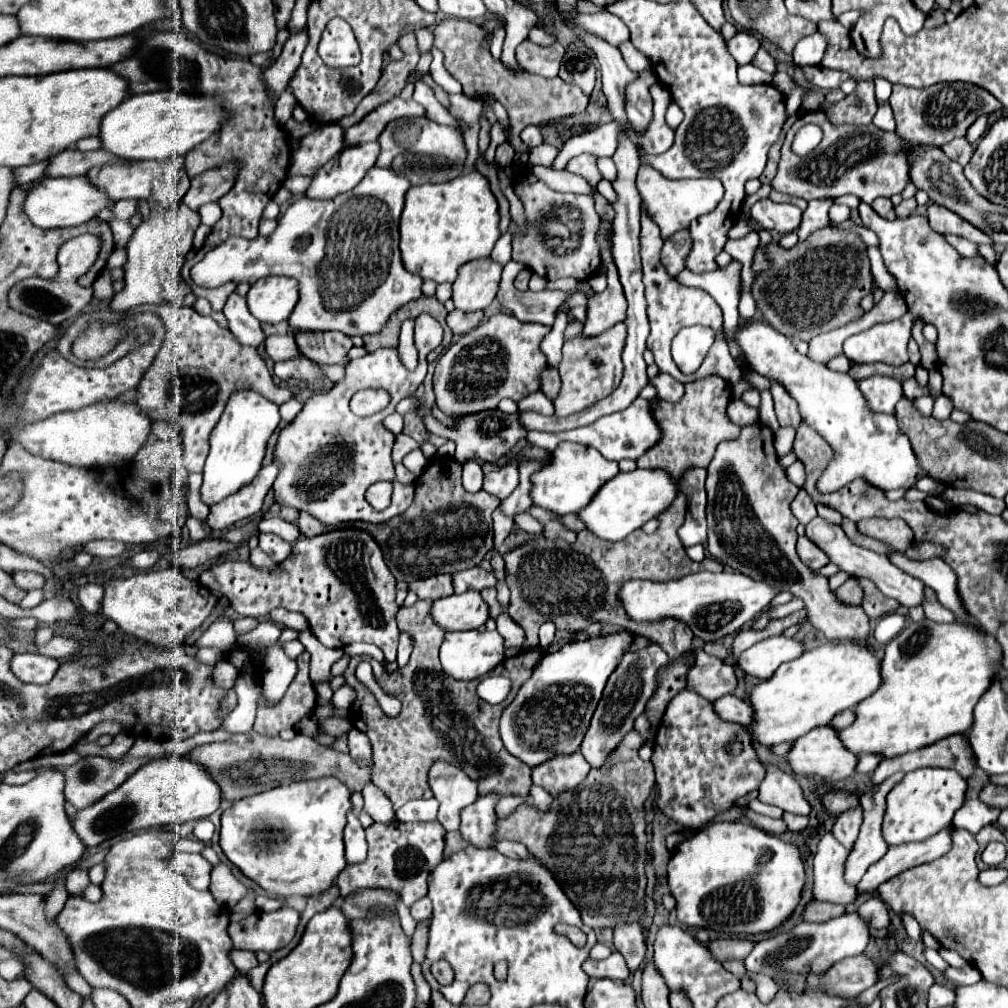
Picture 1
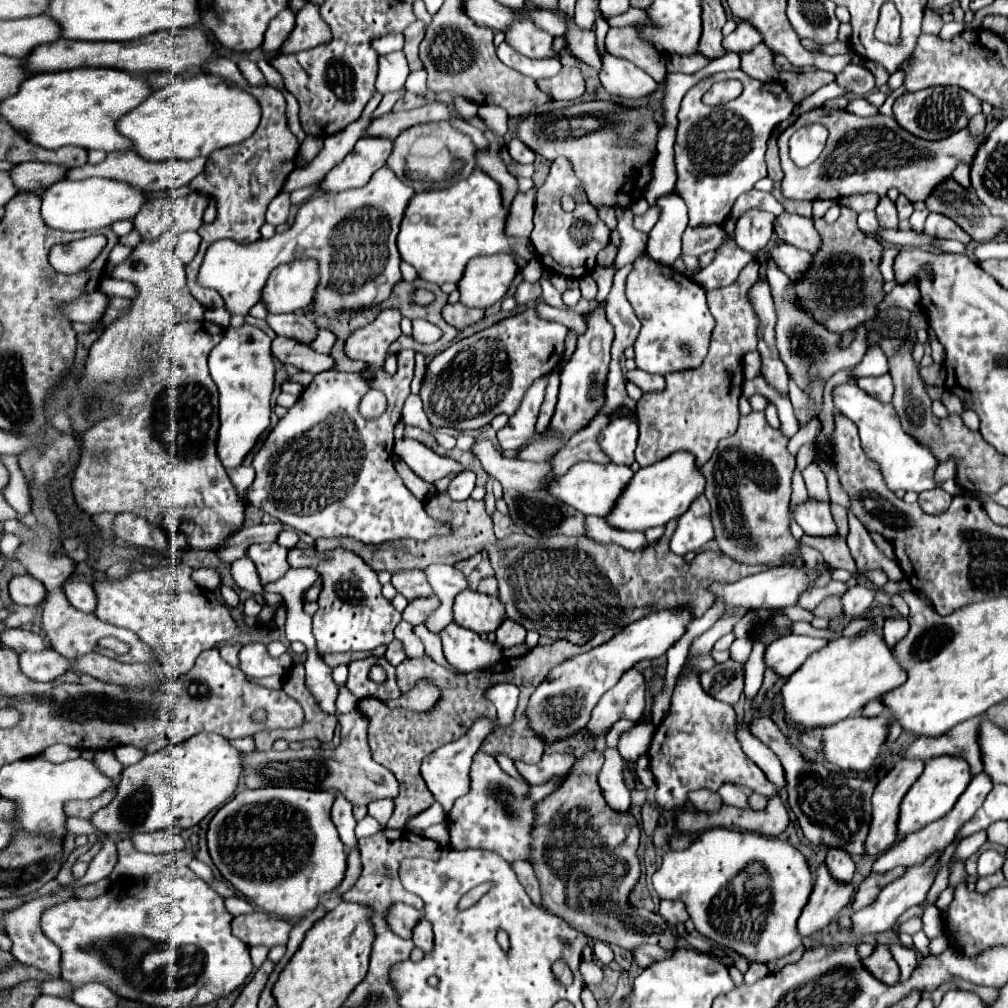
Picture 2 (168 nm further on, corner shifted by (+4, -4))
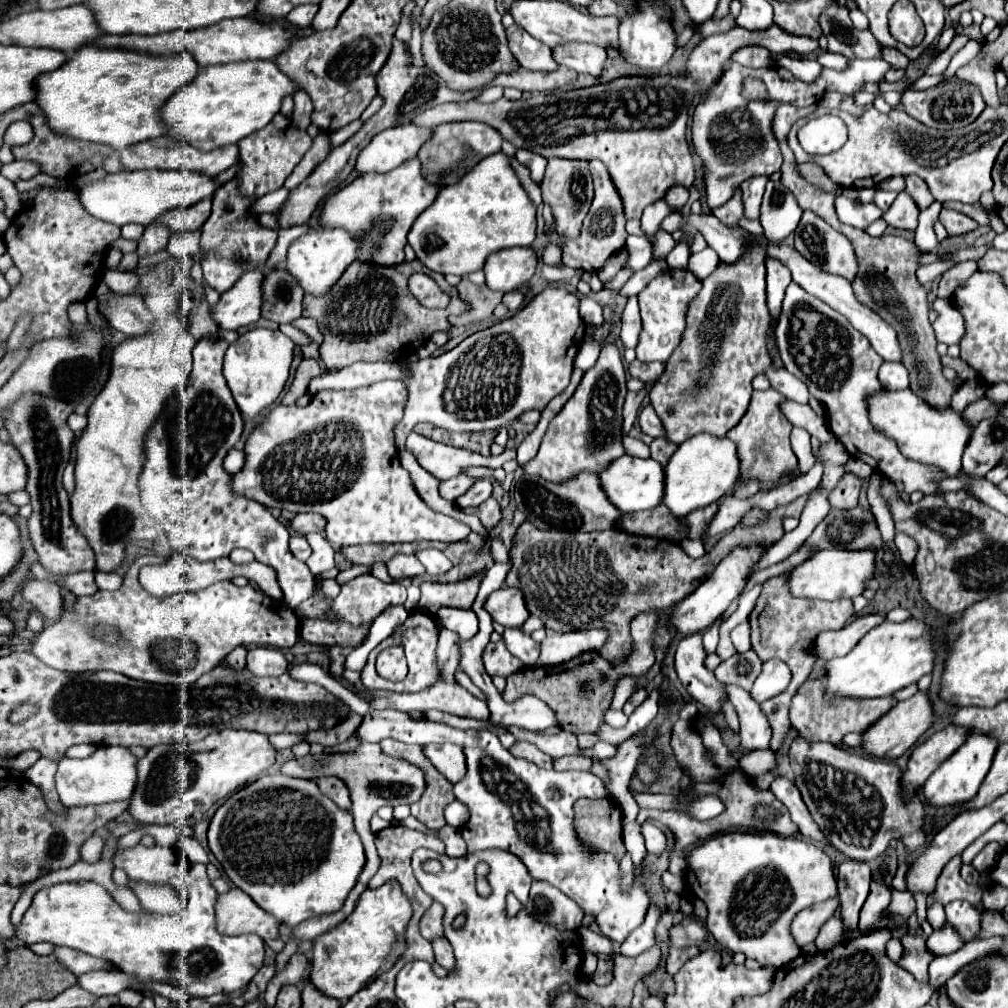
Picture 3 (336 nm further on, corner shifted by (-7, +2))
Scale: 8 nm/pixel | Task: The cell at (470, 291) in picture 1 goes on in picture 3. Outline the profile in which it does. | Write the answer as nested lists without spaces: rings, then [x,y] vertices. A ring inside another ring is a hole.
[[[531,247],[497,251],[485,263],[487,285],[501,293],[519,289],[537,271],[537,261],[537,253]]]

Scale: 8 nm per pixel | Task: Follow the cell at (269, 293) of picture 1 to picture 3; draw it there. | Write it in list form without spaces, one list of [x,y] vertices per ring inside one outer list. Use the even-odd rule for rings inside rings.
[[[313,215],[307,221],[305,235],[301,235],[289,245],[285,267],[307,293],[321,295],[327,293],[337,283],[341,273],[357,259],[357,249],[359,249],[359,241],[353,235],[349,235],[345,229],[323,227],[319,217]]]

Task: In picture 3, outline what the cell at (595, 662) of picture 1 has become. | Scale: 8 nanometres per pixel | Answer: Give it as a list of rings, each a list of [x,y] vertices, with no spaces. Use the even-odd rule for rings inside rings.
[[[751,543],[751,545],[739,545],[735,549],[731,549],[731,553],[715,567],[715,571],[695,589],[695,593],[691,593],[689,597],[685,597],[677,609],[675,615],[671,619],[673,627],[677,631],[681,631],[683,635],[687,633],[697,633],[703,631],[705,627],[709,627],[719,615],[723,615],[727,611],[727,607],[733,603],[733,599],[745,589],[749,577],[751,577],[751,569],[759,563],[759,559],[767,553],[767,549],[761,543]]]

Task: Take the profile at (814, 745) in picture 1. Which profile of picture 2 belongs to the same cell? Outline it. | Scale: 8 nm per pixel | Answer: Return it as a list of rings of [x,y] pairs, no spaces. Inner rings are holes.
[[[856,715],[856,717],[844,719],[842,723],[824,727],[822,737],[820,737],[824,761],[838,767],[840,771],[868,771],[886,741],[886,735],[888,735],[886,725],[888,725],[888,721],[884,717],[866,719],[866,717]]]

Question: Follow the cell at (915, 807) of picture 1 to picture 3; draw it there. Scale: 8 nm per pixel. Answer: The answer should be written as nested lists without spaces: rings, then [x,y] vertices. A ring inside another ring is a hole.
[[[985,733],[971,735],[965,741],[965,745],[961,745],[949,759],[945,759],[941,763],[941,767],[925,781],[925,789],[923,789],[925,801],[931,805],[937,805],[937,807],[945,807],[945,805],[963,803],[963,801],[973,799],[977,795],[985,775],[989,773],[989,767],[991,767],[997,747],[999,747],[999,743],[993,741],[993,737],[989,737]]]

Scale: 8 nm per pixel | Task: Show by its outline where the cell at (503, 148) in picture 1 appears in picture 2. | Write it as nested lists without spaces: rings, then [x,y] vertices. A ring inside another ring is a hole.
[[[482,105],[478,109],[478,117],[486,123],[486,127],[498,135],[498,137],[504,137],[506,131],[508,131],[508,115],[502,107],[496,107],[496,105]]]

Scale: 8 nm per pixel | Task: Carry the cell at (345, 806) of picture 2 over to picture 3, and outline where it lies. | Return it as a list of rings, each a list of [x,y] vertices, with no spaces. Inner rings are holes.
[[[315,777],[313,781],[315,781],[315,783],[319,785],[319,789],[325,791],[327,797],[329,797],[331,801],[335,801],[341,809],[345,809],[345,811],[351,809],[349,789],[347,789],[347,785],[345,785],[341,779],[337,779],[337,777]]]

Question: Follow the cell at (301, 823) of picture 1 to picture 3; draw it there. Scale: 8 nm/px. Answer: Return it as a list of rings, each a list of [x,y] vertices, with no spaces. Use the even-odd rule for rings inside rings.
[[[279,773],[265,775],[233,793],[215,811],[209,823],[207,841],[229,881],[245,891],[261,909],[265,909],[265,913],[287,927],[295,927],[315,915],[339,911],[365,865],[363,845],[353,827],[353,815],[339,809],[313,781]]]

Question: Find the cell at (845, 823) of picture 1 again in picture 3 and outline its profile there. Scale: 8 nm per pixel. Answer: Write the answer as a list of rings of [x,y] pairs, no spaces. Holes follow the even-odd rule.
[[[847,859],[839,867],[837,875],[837,887],[839,887],[839,911],[843,925],[851,931],[857,929],[857,917],[859,911],[869,895],[869,885],[873,881],[871,869],[863,861]]]

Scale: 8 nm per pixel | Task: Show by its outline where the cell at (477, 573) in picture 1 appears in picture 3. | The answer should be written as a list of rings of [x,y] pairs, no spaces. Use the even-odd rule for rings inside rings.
[[[419,549],[419,551],[415,551],[415,557],[423,563],[427,573],[431,573],[431,575],[445,573],[453,567],[453,563],[439,549]]]

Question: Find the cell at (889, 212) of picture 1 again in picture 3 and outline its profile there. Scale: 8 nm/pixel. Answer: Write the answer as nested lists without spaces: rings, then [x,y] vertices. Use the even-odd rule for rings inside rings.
[[[903,191],[903,193],[899,193],[899,197],[895,199],[895,203],[893,203],[881,217],[887,221],[889,227],[915,231],[915,229],[917,229],[919,209],[917,209],[913,197],[909,197],[909,195]]]

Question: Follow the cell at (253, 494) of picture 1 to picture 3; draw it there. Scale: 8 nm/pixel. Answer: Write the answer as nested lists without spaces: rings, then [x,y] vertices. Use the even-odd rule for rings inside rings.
[[[231,449],[231,451],[225,455],[223,467],[225,467],[225,471],[227,471],[227,473],[231,473],[231,475],[233,475],[233,473],[241,471],[243,463],[245,463],[245,457],[243,457],[243,453],[241,453],[239,449]]]

